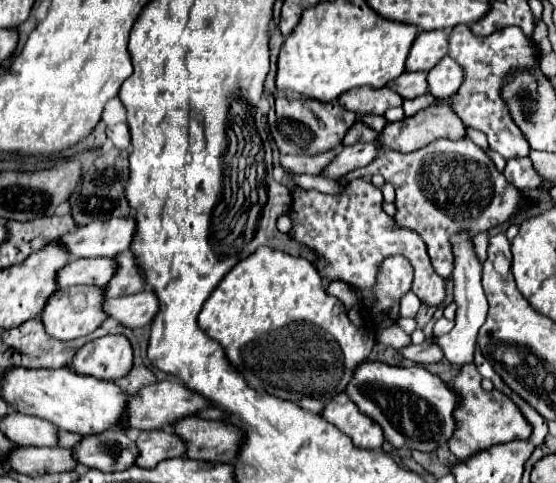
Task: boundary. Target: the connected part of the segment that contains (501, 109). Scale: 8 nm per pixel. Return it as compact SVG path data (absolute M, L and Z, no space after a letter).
M457 24L449 32L449 56L453 56L453 60L461 64L465 72L465 80L461 88L449 98L451 108L463 120L463 124L481 130L487 136L489 146L497 150L503 158L529 156L531 152L529 142L513 122L509 114L509 106L501 98L501 88L513 68L533 68L539 62L535 44L517 26L495 30L489 36L477 36L471 32L467 24Z

